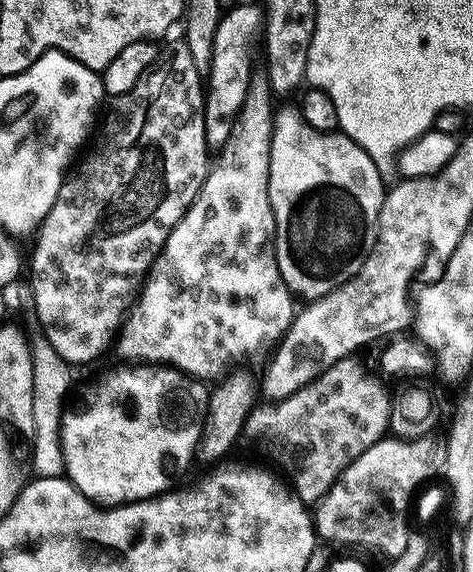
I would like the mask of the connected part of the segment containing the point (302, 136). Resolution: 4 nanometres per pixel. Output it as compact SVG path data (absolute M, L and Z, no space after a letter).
M279 106L277 108L274 117L274 132L270 142L268 197L272 201L272 213L274 214L274 252L276 253L276 261L282 279L286 282L286 288L291 293L298 297L303 295L303 300L306 301L319 299L322 295L327 295L333 287L339 287L341 283L351 279L360 269L360 265L364 265L364 261L368 257L368 253L373 249L378 236L378 214L382 208L384 198L384 186L382 187L382 183L384 183L384 177L376 169L372 157L368 157L366 150L360 145L356 145L356 141L352 141L347 135L342 134L341 130L321 131L306 120L297 106Z

